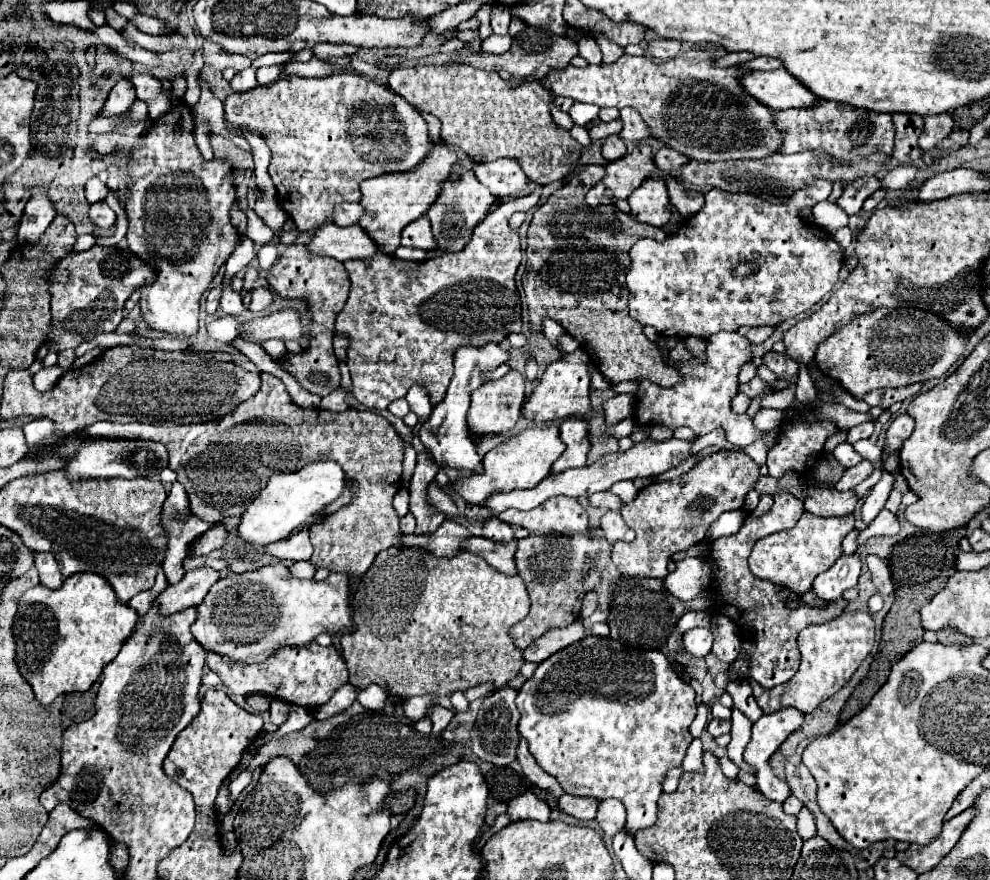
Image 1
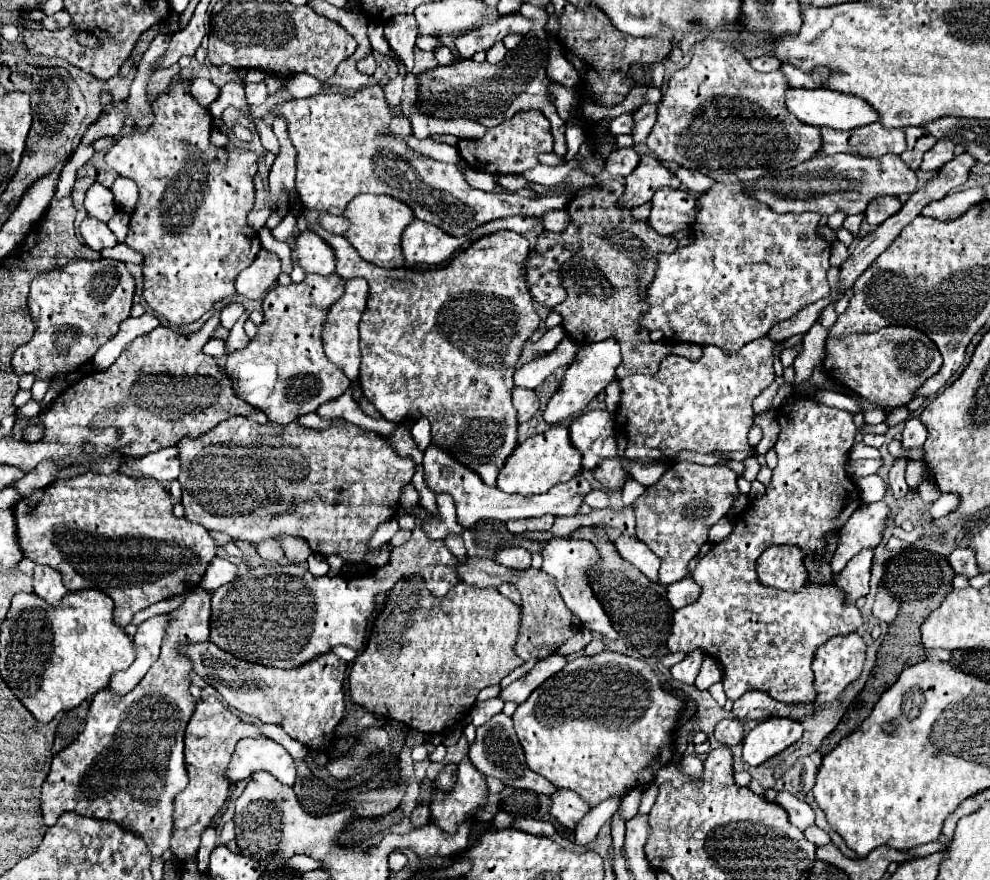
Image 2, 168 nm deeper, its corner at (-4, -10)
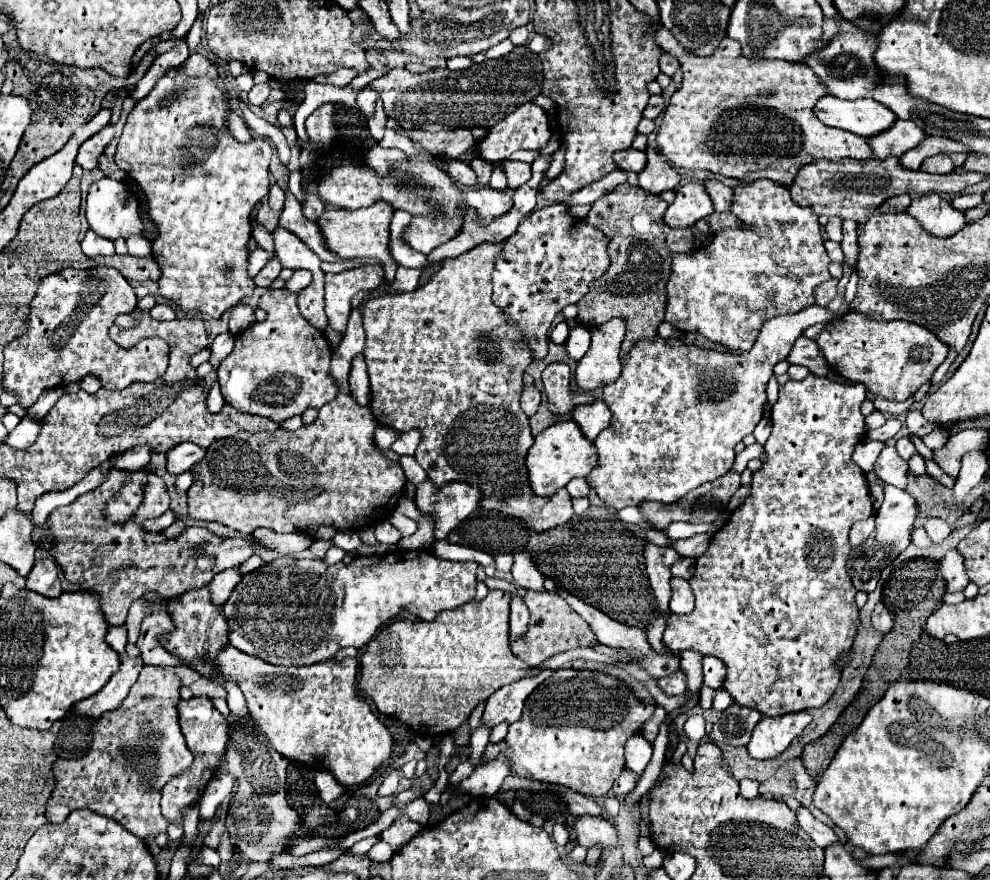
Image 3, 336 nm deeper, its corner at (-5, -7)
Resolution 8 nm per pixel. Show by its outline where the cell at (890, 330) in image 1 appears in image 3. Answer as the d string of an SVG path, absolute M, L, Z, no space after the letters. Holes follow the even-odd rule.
M847 312L845 316L827 322L815 342L827 364L849 382L863 384L873 396L893 400L905 400L913 396L921 384L929 382L949 350L945 342L919 324L873 320L861 312Z

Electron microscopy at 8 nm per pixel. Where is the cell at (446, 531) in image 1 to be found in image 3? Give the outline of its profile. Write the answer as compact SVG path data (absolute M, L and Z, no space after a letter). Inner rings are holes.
M547 590L545 592L525 592L525 604L531 612L529 630L521 640L513 642L511 648L513 648L513 654L519 660L527 662L529 666L539 666L549 656L561 654L561 652L571 650L571 648L599 644L593 630L589 628L589 624L559 594L549 594Z

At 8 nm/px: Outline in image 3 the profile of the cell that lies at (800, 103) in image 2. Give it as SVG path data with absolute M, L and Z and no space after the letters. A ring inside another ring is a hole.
M823 96L815 104L815 116L831 128L847 130L863 138L877 136L893 126L897 116L875 100L841 100L835 96Z

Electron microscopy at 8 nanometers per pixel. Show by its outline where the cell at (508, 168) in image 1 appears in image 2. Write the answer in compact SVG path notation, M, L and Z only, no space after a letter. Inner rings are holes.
M466 167L464 177L466 177L466 181L468 181L472 187L476 187L476 189L480 189L480 191L500 191L498 177L490 175L490 173L474 171L472 167Z

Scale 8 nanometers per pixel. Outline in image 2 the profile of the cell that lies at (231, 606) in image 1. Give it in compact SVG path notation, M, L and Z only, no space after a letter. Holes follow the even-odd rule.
M418 507L414 519L416 529L412 539L402 547L394 547L390 563L356 579L344 579L340 575L314 577L298 563L256 567L238 575L212 595L210 641L238 659L278 669L298 667L316 655L328 653L336 645L346 645L356 651L362 649L366 619L374 611L376 593L390 591L400 577L416 575L428 581L432 595L442 597L460 581L458 575L454 575L454 555L446 549L444 541L434 541L422 531L428 511Z

